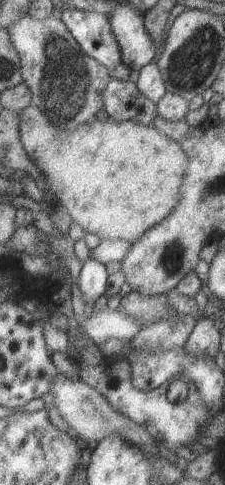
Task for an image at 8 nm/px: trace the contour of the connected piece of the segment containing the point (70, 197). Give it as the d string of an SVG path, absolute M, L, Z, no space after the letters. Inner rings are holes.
M30 104L26 109L21 110L19 113L19 137L20 143L27 153L27 156L38 165L38 170L44 173L44 178L48 181L50 191L54 193L53 203L62 205L64 211L71 217L71 221L77 223L84 232L97 235L101 240L124 240L128 243L134 243L142 233L148 231L150 227L158 225L164 217L168 217L172 213L172 209L178 203L178 189L182 178L186 175L186 165L188 165L188 157L184 155L182 147L176 141L166 137L152 126L142 125L141 123L134 123L134 121L114 121L114 119L107 118L106 121L88 121L84 125L78 125L74 131L64 131L58 129L56 125L52 125L44 114L37 107Z

